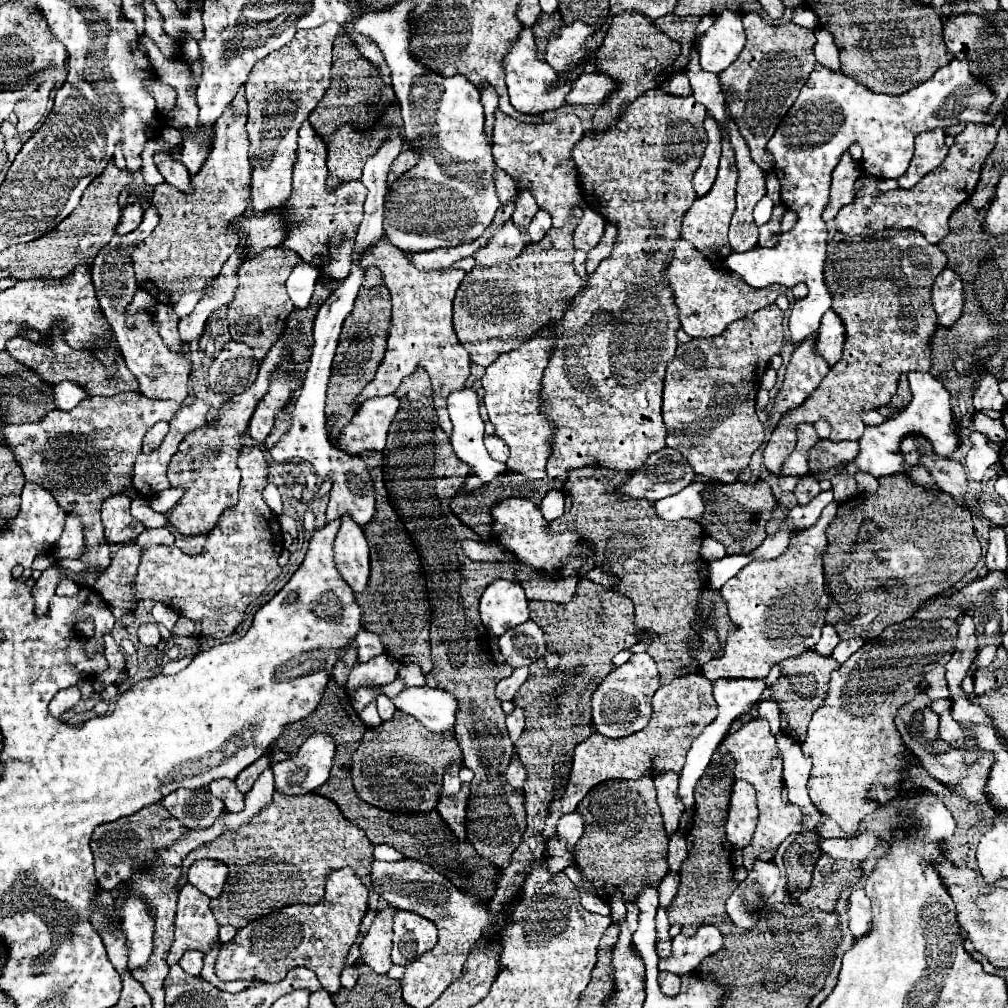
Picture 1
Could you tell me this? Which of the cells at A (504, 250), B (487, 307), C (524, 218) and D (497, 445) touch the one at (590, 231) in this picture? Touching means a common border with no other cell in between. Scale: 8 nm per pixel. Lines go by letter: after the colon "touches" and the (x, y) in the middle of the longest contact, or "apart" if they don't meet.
A: apart
B: touches (572, 238)
C: apart
D: apart

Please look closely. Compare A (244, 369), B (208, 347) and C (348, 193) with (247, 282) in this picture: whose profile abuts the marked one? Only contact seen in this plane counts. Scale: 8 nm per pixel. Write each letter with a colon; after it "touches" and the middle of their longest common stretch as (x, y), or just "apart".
A: touches (249, 346)
B: touches (227, 325)
C: touches (292, 250)

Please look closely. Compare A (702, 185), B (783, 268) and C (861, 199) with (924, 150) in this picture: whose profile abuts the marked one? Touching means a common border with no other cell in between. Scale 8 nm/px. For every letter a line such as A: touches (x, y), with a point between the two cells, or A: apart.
A: apart
B: touches (914, 147)
C: touches (926, 173)

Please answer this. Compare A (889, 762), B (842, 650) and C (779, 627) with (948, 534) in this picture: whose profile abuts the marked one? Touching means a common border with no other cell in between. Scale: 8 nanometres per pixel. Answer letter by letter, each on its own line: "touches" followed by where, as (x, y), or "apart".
A: touches (887, 627)
B: touches (853, 637)
C: touches (823, 565)

